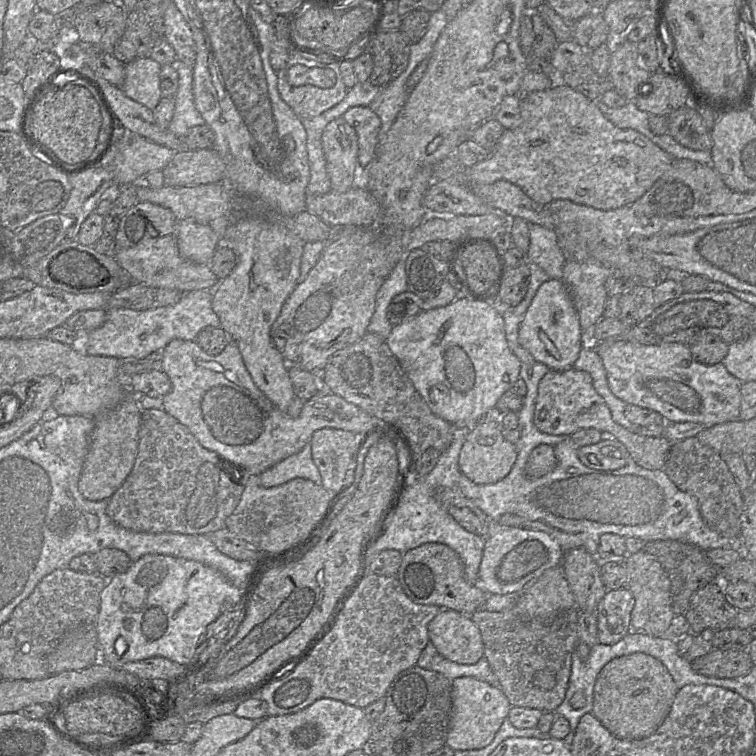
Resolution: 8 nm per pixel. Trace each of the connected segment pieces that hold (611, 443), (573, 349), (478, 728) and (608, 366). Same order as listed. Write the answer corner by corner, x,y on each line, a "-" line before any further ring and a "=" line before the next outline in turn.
617,439
582,446
577,452
584,465
596,470
617,470
632,459
626,447
=
550,278
540,286
525,314
518,337
524,349
552,370
573,368
587,340
581,329
578,312
561,279
=
458,677
452,681
452,716
446,745
454,751
482,749
494,739
510,711
509,700
500,687
474,677
=
608,338
597,342
595,349
603,361
613,394
626,403
657,411
666,422
696,422
711,427
739,417
742,382
731,375
722,362
703,365
695,361
689,345
677,342
644,345
622,338

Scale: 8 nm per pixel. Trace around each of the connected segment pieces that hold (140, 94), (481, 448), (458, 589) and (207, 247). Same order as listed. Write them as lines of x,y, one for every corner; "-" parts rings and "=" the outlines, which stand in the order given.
151,57
137,58
125,64
121,86
126,96
153,110
162,98
160,90
161,65
=
495,408
492,409
491,413
487,413
482,420
480,420
479,422
477,422
476,424
473,425
471,432
466,436
465,442
462,446
462,449
460,451
460,455
459,455
459,460
458,460
458,465
459,468
461,470
461,472
467,476
472,482
476,483
476,484
493,484
496,483
500,480
502,480
503,478
505,478
510,471
512,470
516,460
517,460
517,450
514,444
512,444
511,442
509,442
508,440
505,439
504,435
503,435
503,426
501,425
501,417
503,417
505,413
500,413
499,411
497,411
=
431,542
403,553
397,579
406,595
415,603
436,605
472,615
481,609
489,596
475,584
468,582
463,562
456,551
446,544
=
191,218
178,220
174,235
180,255
199,264
210,264
222,244
220,237
210,226

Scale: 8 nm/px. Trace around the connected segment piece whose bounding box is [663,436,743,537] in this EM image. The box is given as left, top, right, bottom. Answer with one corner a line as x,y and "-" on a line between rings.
696,436
686,438
672,444
663,470
680,490
697,497
702,518
711,529
723,537
741,535
742,493
717,451
702,444

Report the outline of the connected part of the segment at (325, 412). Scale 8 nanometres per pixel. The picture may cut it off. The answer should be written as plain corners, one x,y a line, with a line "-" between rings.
173,339
164,348
162,371
170,378
172,388
162,397
163,409
185,425
199,443
216,452
223,460
246,469
253,475
260,475
279,461
298,453
311,442
313,433
324,427
348,430
367,434
373,430
378,419
347,401
343,397
329,391
307,400
297,418
282,412
255,384
247,370
237,344
230,340
219,355
205,352
196,340

